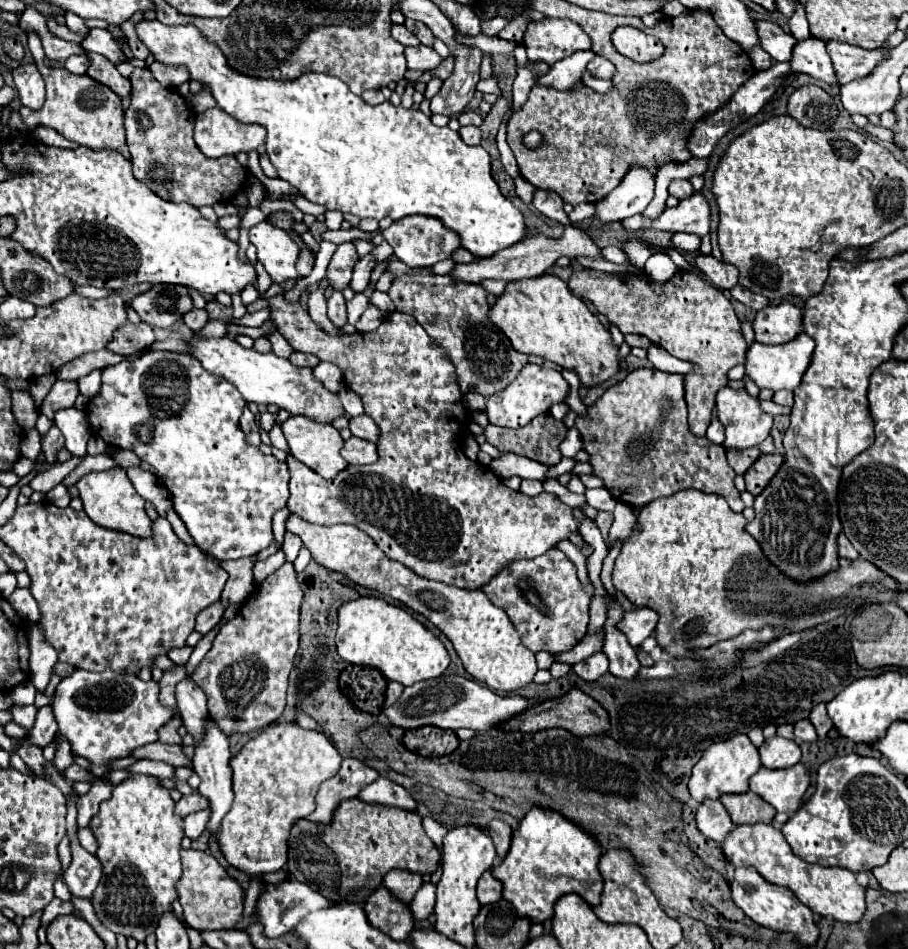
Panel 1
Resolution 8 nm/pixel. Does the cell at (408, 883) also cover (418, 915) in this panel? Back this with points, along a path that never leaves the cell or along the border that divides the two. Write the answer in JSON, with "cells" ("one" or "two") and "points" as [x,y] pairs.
{"cells":"two","points":[[409,904],[411,904],[411,901],[413,900],[415,893],[422,887],[422,884],[424,884]]}

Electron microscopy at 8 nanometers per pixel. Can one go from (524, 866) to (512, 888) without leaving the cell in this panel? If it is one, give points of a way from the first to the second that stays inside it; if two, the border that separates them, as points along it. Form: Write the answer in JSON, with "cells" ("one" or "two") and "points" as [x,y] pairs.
{"cells":"one","points":[[514,878]]}

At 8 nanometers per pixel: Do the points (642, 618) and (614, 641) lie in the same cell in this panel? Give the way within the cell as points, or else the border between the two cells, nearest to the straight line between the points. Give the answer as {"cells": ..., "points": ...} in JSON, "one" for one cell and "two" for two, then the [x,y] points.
{"cells":"two","points":[[624,613],[621,622],[617,623],[617,629],[623,635],[626,635],[629,645],[637,649]]}

